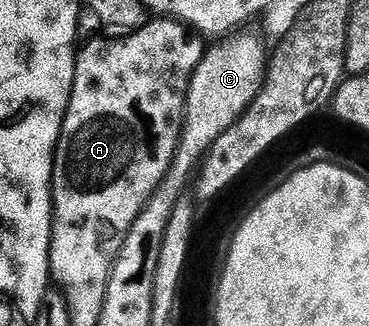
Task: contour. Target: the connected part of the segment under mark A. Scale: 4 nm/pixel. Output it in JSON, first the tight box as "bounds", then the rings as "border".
{"bounds":[49,16,206,298],"border":[[[164,16],[156,19],[157,26],[153,20],[149,20],[144,26],[124,36],[117,36],[114,42],[108,42],[105,38],[97,38],[80,47],[77,51],[77,67],[75,68],[75,80],[69,107],[63,120],[61,138],[57,142],[57,155],[53,158],[53,235],[51,236],[51,248],[49,249],[49,272],[54,283],[59,282],[61,286],[71,283],[86,283],[95,289],[100,298],[105,297],[108,288],[109,274],[120,256],[121,247],[126,242],[129,230],[136,222],[148,204],[149,198],[159,188],[168,169],[171,168],[173,158],[178,157],[177,146],[182,135],[182,123],[185,120],[185,97],[191,84],[192,74],[196,72],[200,62],[205,56],[206,43],[203,44],[202,35],[194,32],[184,22],[178,22],[176,18]]]}

